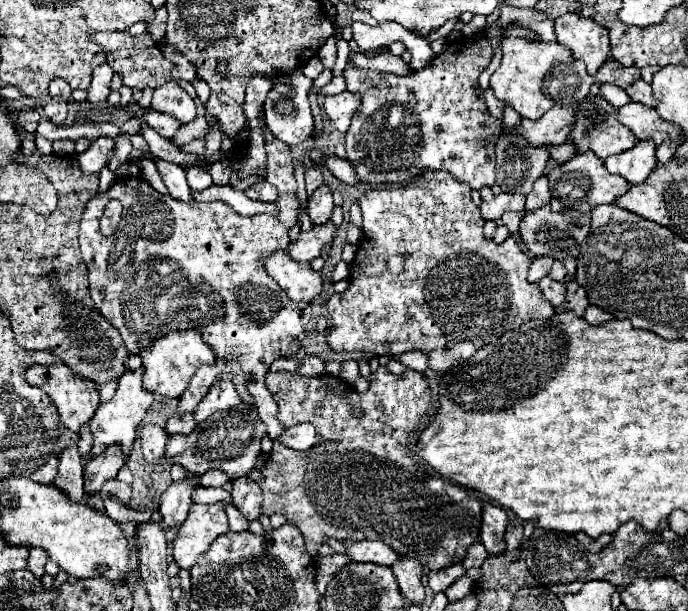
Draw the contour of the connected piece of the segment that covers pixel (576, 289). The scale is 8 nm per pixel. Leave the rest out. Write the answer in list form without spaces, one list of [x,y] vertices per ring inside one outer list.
[[[576,280],[566,282],[566,300],[564,300],[564,308],[576,312],[576,316],[582,316],[584,310],[586,310],[586,306],[588,306],[588,298],[586,298],[584,288],[582,288]]]

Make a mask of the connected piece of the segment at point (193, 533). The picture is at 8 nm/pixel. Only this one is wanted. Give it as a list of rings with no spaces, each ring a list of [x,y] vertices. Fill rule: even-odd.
[[[222,504],[192,506],[174,540],[172,554],[176,564],[180,568],[192,568],[198,556],[210,548],[212,540],[216,540],[220,534],[226,534],[228,530],[230,526]]]

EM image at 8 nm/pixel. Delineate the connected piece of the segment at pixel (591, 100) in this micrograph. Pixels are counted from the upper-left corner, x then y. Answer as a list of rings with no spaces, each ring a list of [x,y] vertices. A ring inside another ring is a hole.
[[[588,94],[582,102],[580,102],[580,110],[574,112],[574,124],[570,126],[570,134],[568,134],[568,142],[576,146],[578,152],[588,152],[592,150],[598,158],[608,158],[612,154],[624,152],[628,148],[632,148],[636,144],[636,138],[632,136],[632,130],[624,128],[624,124],[620,124],[618,116],[616,116],[616,106],[612,106],[602,94]]]

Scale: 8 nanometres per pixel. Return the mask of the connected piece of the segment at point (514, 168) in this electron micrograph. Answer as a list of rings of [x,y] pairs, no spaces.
[[[504,102],[502,106],[502,136],[498,138],[496,144],[496,182],[500,184],[502,192],[516,192],[516,194],[528,194],[532,190],[532,184],[544,176],[544,168],[550,160],[550,154],[544,146],[532,148],[528,146],[528,140],[524,140],[524,136],[520,134],[512,134],[514,128],[518,128],[522,124],[522,116],[518,116],[518,112]]]

